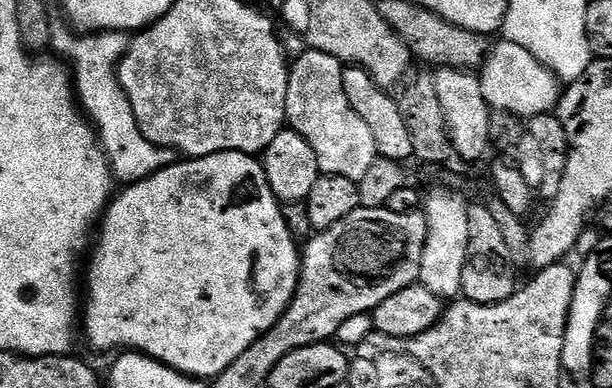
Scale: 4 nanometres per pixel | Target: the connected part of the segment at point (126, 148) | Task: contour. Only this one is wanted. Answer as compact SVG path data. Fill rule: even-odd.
M64 19L58 20L50 23L49 48L52 51L61 50L63 55L73 59L71 74L76 99L97 131L98 143L114 177L123 184L133 183L174 163L176 153L169 148L155 146L139 130L130 100L118 85L117 64L129 49L130 35L125 32L107 31L78 36Z

